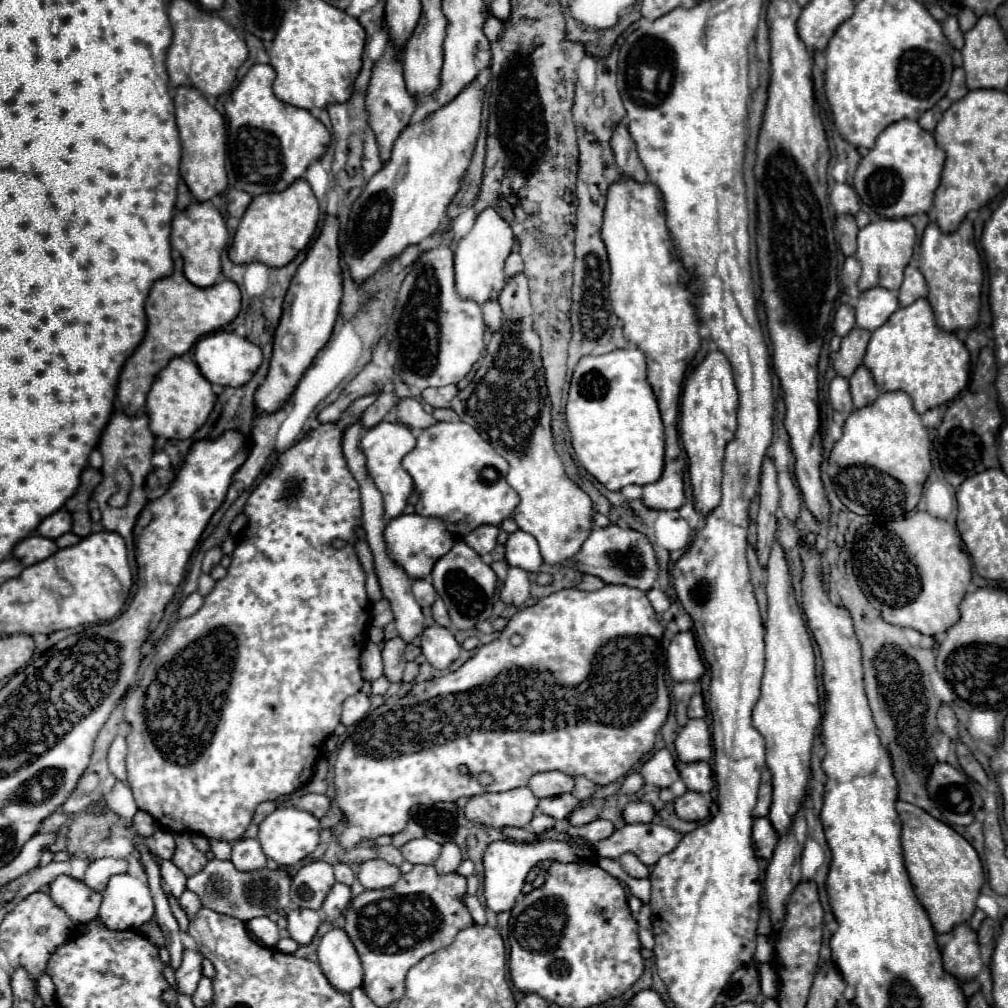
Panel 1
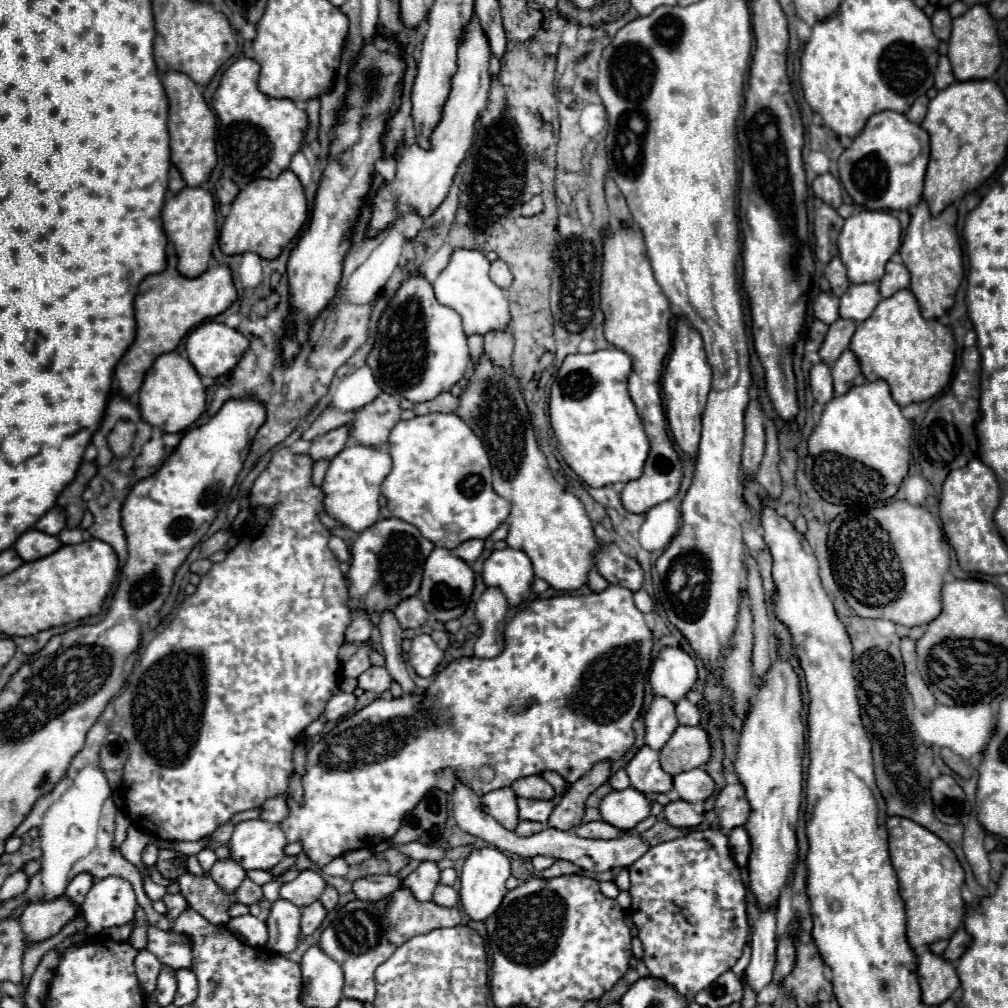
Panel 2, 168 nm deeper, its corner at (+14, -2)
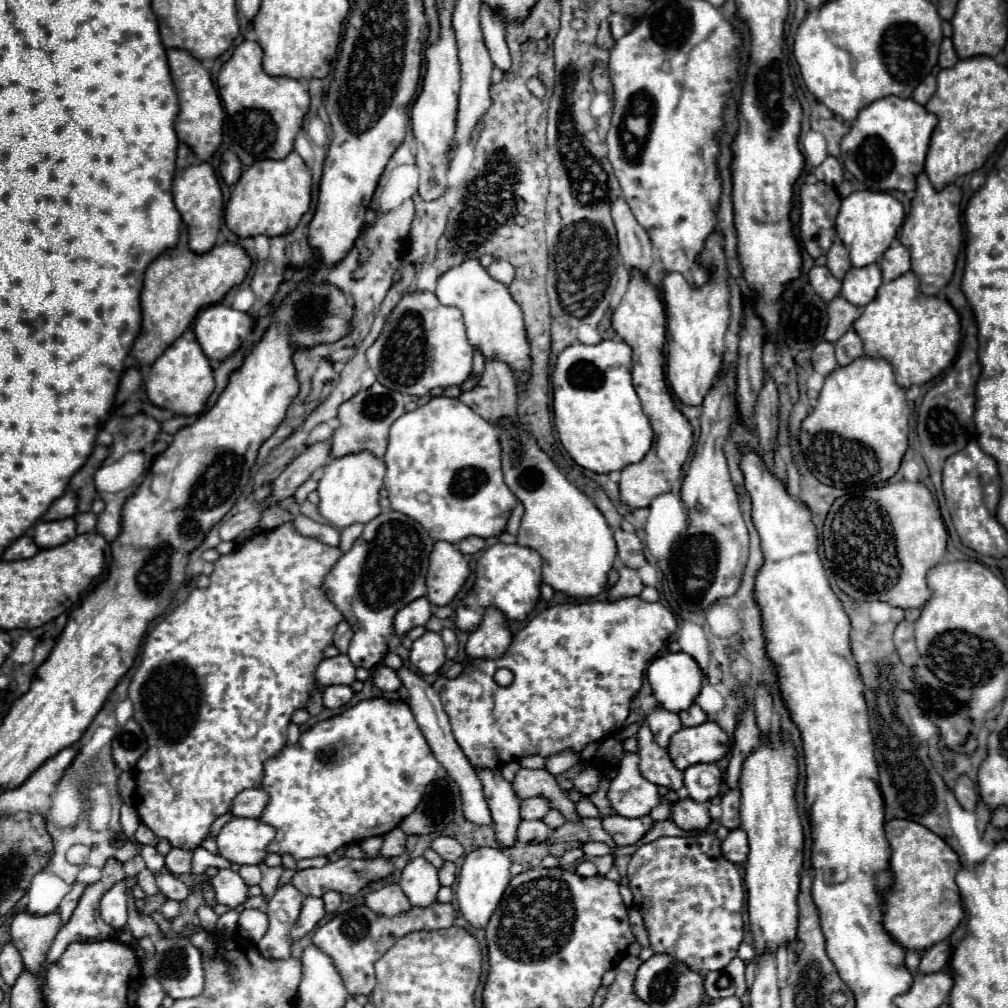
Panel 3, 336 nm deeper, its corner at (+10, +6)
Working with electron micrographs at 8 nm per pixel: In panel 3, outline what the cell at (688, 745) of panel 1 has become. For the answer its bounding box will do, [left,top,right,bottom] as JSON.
[668,721,730,771]

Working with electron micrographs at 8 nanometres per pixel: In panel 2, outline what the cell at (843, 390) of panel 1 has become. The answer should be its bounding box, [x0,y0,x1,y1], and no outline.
[810,363,834,405]

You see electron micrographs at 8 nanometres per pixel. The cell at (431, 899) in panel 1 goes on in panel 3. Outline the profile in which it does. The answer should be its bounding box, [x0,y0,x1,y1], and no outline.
[312,903,454,995]

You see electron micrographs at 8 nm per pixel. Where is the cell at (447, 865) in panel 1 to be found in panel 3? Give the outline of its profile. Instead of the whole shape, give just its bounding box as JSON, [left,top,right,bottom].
[400,857,440,907]

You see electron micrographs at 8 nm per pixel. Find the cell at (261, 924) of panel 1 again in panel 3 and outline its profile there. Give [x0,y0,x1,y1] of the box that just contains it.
[238,909,268,943]

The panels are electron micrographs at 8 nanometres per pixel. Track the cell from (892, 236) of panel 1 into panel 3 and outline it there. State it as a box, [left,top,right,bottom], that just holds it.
[836,189,904,267]

